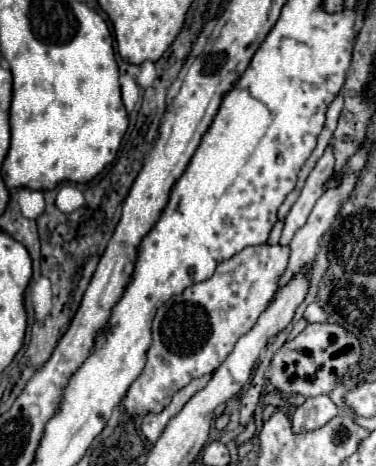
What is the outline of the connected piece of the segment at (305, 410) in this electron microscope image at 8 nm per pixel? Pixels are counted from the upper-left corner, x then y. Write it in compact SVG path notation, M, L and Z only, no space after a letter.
M326 394L310 396L310 398L306 398L306 402L300 408L294 410L294 414L292 414L292 430L296 434L318 430L328 420L332 420L336 414L338 414L338 408Z

